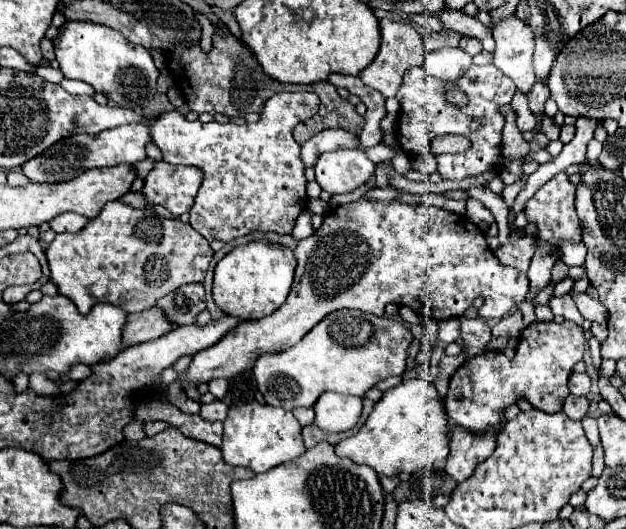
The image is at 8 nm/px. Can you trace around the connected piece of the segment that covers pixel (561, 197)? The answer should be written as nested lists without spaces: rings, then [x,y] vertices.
[[[558,173],[548,183],[544,183],[534,193],[534,197],[526,203],[528,221],[534,221],[538,225],[538,239],[540,241],[546,241],[550,245],[558,245],[562,239],[572,239],[572,241],[582,239],[580,219],[576,217],[576,207],[574,207],[574,191],[576,191],[576,187],[568,181],[568,175]]]

